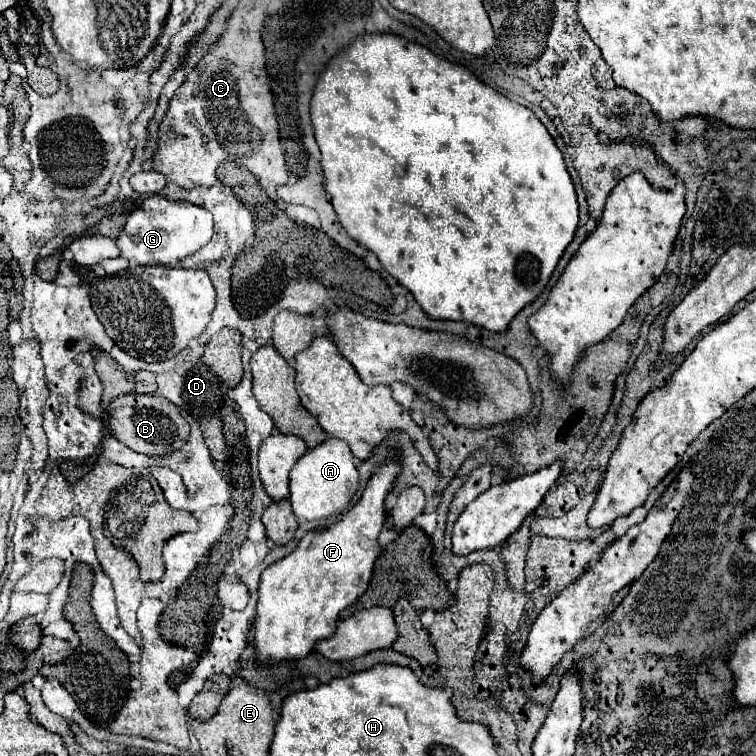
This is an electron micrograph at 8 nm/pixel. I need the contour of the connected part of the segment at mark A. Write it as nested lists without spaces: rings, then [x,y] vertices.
[[[326,439],[324,443],[316,445],[316,449],[308,449],[300,461],[292,467],[290,473],[290,503],[292,511],[298,519],[316,521],[340,513],[352,499],[358,489],[358,471],[356,459],[350,447],[342,439]]]

